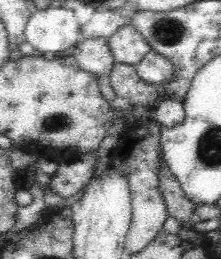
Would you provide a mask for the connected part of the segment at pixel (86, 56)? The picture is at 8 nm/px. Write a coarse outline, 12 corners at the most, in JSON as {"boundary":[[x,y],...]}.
{"boundary":[[107,38],[79,41],[79,68],[108,75],[114,63]]}

